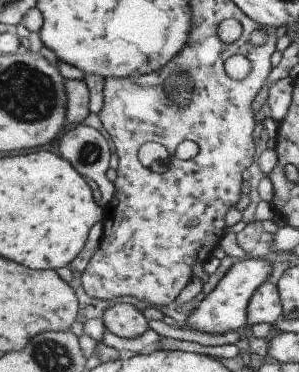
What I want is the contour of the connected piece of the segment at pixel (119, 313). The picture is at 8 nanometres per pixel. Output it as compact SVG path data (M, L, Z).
M116 303L102 311L103 327L110 333L126 339L140 337L149 329L148 321L133 306L126 303Z

